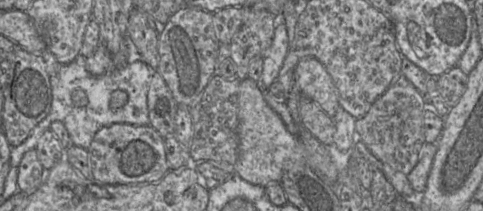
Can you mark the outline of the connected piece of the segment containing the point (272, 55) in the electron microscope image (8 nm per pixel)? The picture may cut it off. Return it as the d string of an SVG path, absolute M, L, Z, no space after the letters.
M278 20L275 27L273 41L269 49L264 53L263 71L259 85L269 88L277 80L280 69L288 54L289 39L285 23Z

